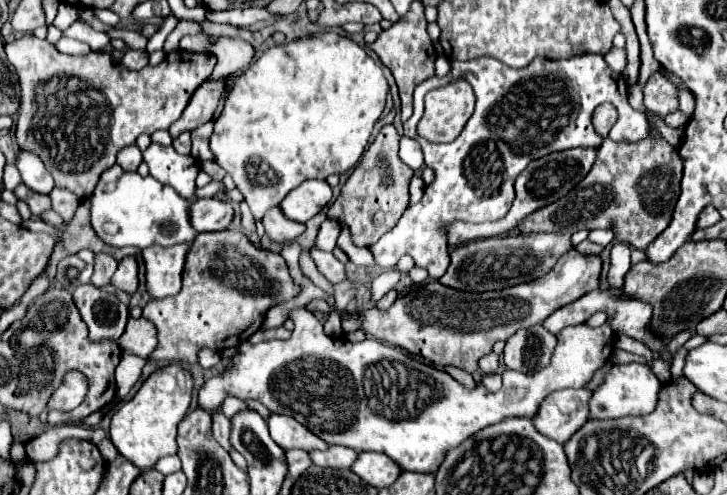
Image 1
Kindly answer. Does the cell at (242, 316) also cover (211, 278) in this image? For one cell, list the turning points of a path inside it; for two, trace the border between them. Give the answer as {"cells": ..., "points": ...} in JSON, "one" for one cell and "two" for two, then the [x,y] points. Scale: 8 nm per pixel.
{"cells":"one","points":[[241,316]]}

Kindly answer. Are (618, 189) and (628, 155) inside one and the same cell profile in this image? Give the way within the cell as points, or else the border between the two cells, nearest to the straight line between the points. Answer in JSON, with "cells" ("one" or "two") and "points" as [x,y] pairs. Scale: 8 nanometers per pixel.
{"cells":"one","points":[[635,175]]}

